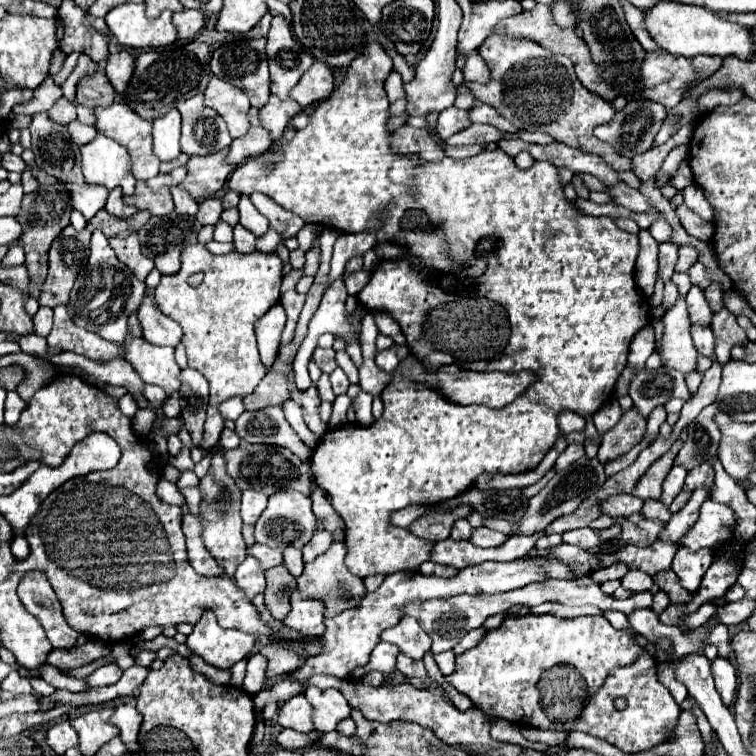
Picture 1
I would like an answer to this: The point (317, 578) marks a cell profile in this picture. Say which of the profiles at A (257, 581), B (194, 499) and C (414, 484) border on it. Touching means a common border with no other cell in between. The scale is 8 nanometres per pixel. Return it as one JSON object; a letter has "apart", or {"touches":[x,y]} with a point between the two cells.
{"A":"apart","B":"apart","C":{"touches":[346,565]}}

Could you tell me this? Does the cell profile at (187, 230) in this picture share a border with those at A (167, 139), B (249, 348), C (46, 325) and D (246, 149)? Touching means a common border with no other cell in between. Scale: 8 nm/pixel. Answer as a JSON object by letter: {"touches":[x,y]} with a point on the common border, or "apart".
{"A":"apart","B":{"touches":[180,259]},"C":"apart","D":"apart"}

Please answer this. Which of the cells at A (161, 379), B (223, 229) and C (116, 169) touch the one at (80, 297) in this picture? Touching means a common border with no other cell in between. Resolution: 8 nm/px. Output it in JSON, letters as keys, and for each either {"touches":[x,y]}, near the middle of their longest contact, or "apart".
{"A":{"touches":[127,327]},"B":"apart","C":"apart"}

